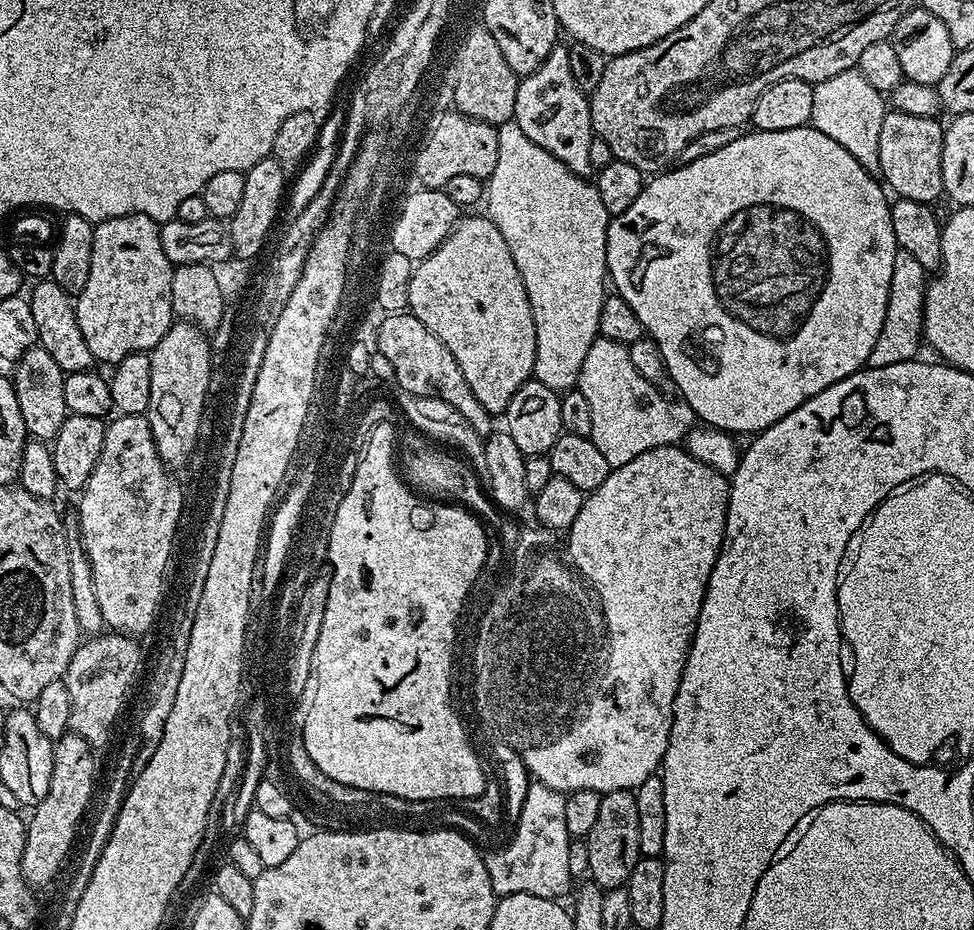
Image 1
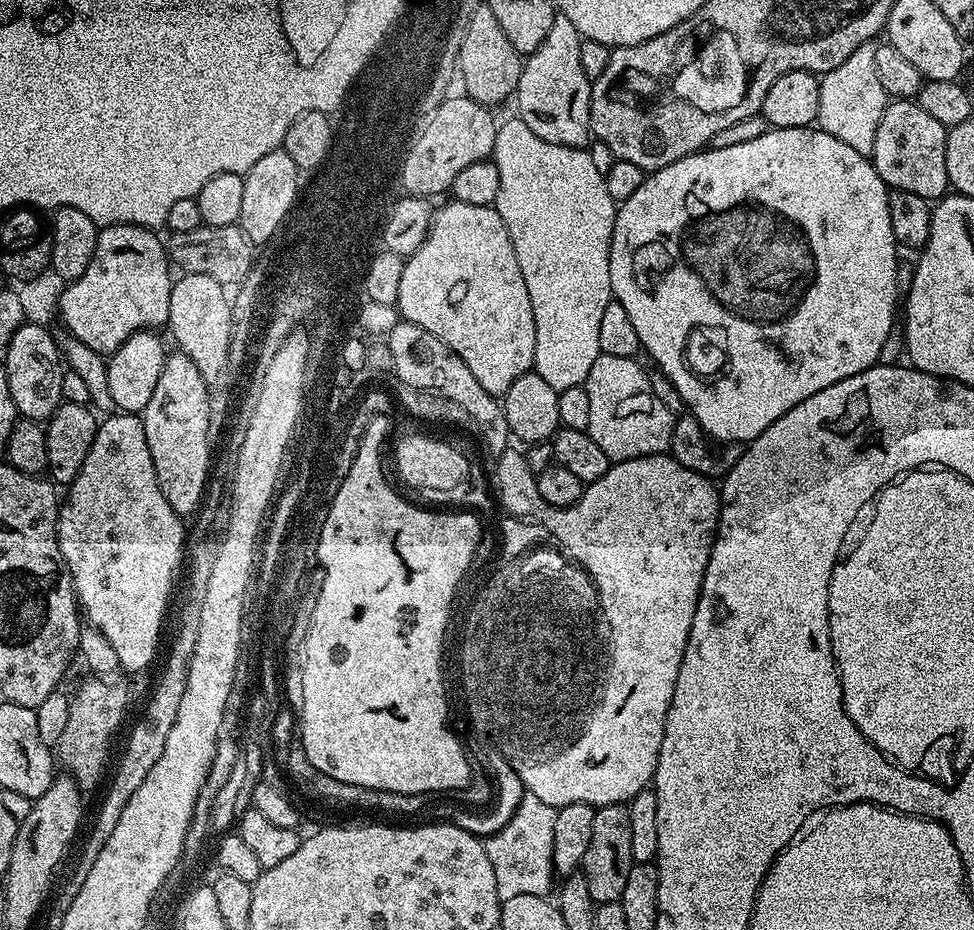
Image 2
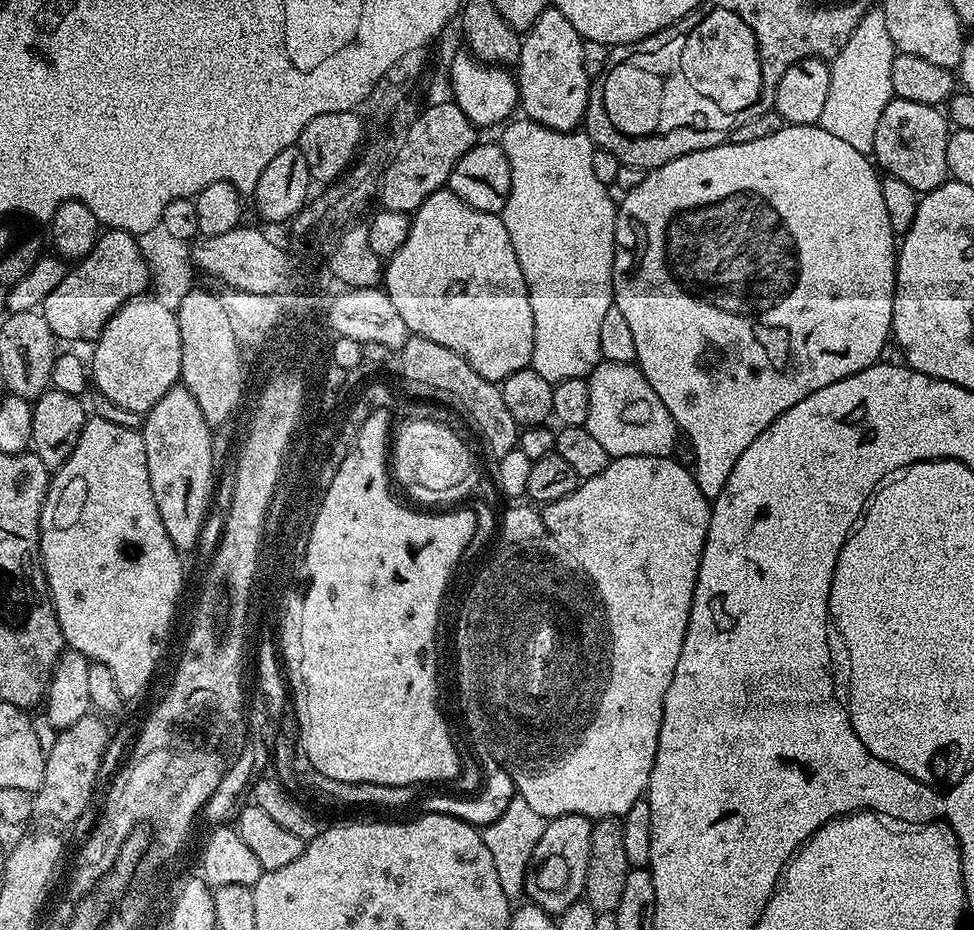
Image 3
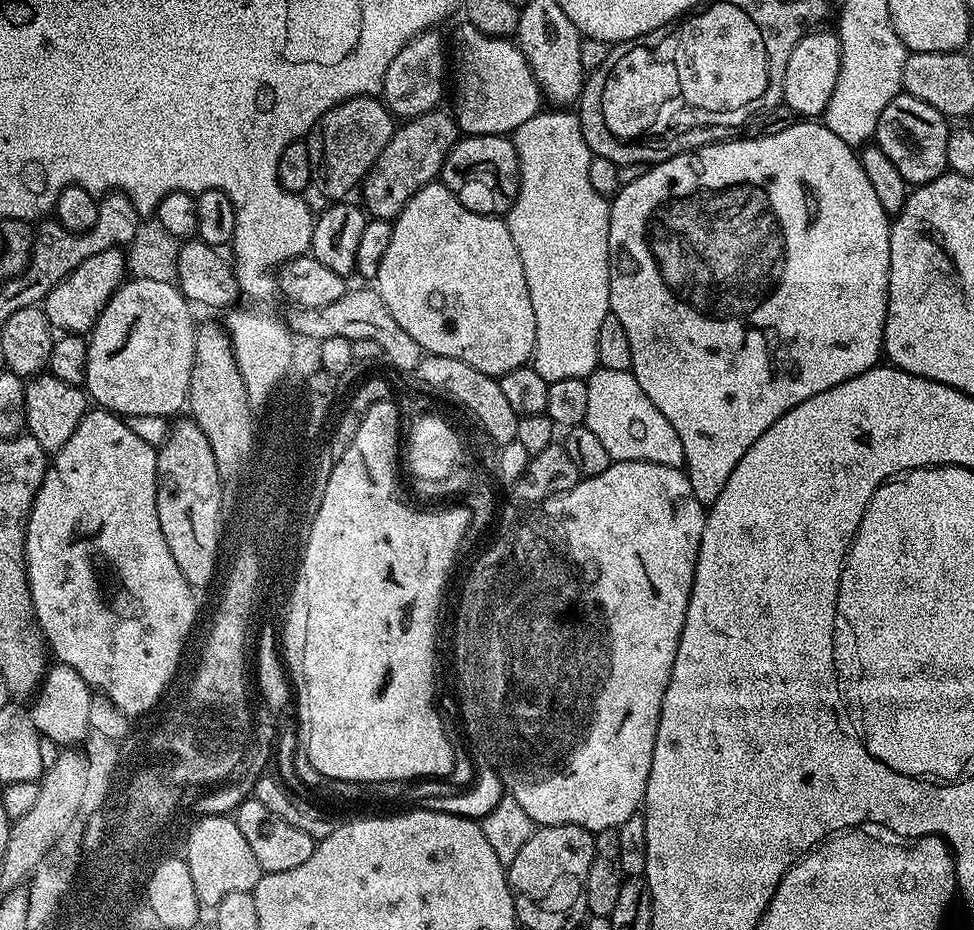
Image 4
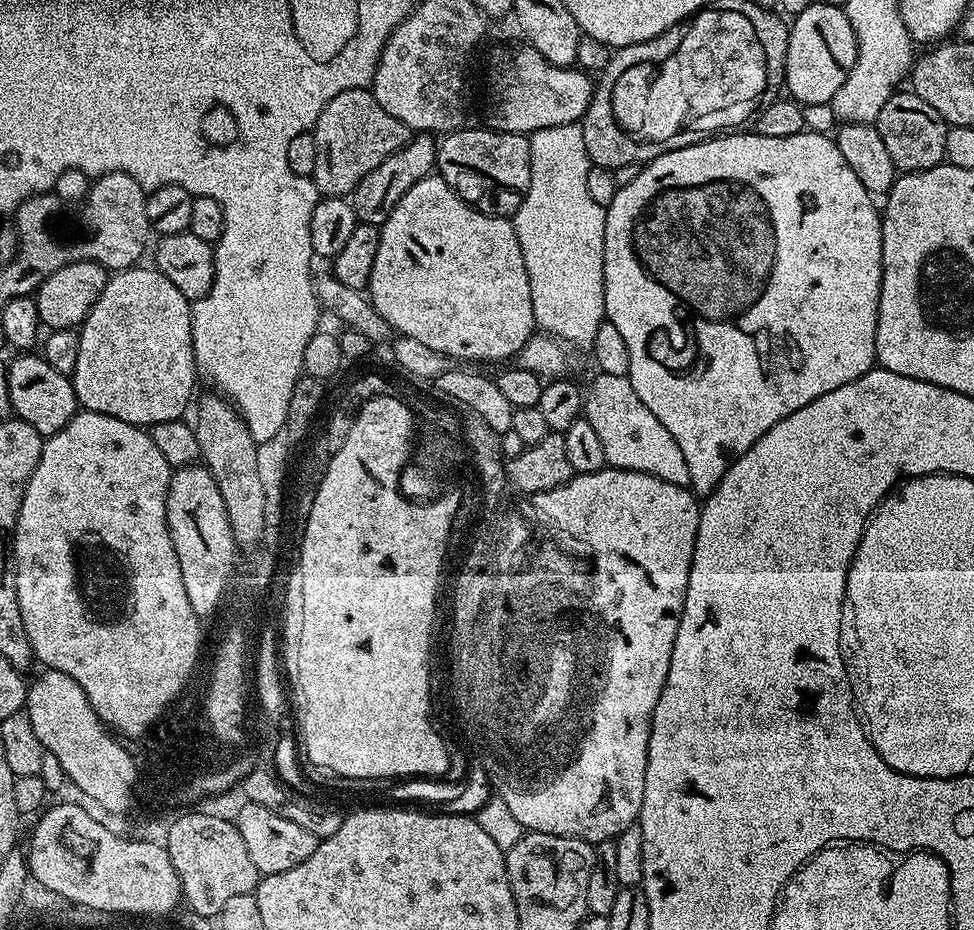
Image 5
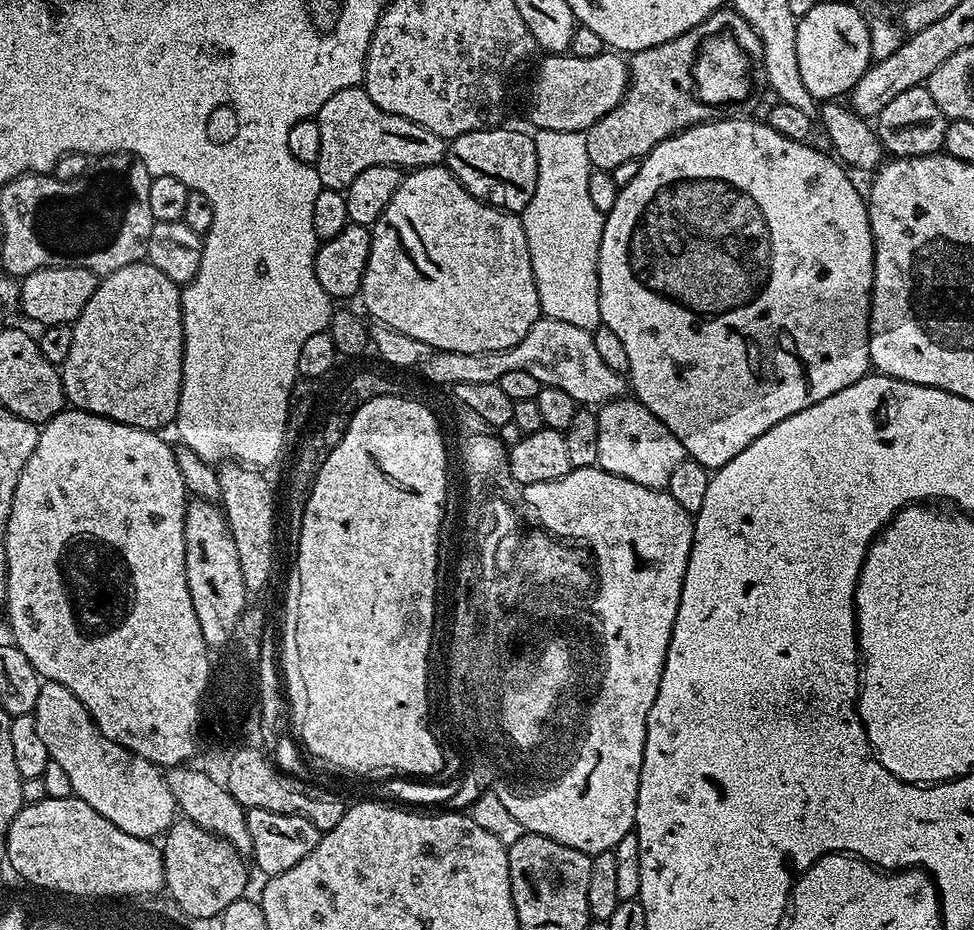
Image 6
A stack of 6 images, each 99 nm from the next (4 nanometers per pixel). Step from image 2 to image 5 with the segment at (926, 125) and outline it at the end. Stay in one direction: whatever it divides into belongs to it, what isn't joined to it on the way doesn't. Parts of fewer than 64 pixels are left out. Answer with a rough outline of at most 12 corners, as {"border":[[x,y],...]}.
{"border":[[911,90],[874,125],[901,173],[945,163],[949,125]]}

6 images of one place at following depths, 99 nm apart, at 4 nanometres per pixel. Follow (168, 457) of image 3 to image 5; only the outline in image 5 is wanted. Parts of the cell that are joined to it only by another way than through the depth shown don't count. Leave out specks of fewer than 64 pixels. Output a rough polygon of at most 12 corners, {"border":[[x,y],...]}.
{"border":[[207,468],[173,471],[166,522],[194,614],[225,603],[238,564]]}

